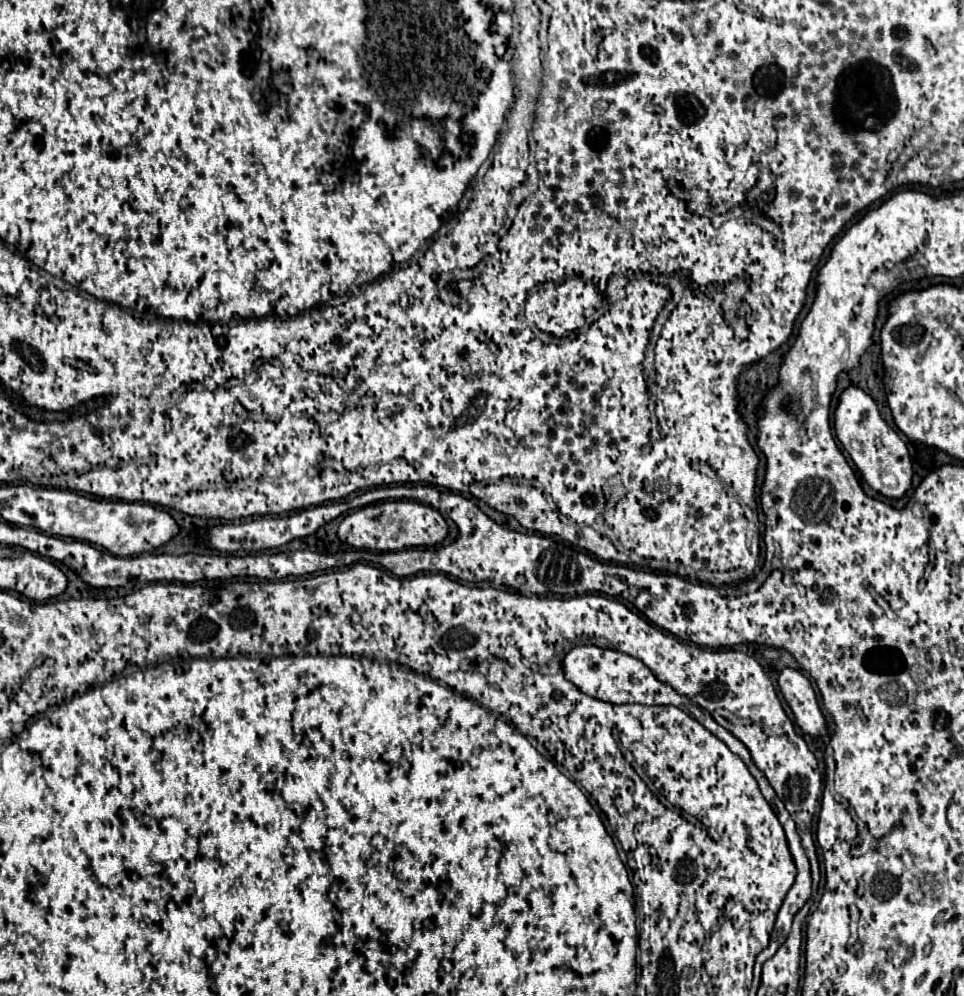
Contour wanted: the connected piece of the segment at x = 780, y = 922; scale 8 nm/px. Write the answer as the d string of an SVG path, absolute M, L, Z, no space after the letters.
M778 798L772 800L772 806L774 806L774 812L776 812L778 820L784 826L784 832L786 832L786 838L788 838L788 846L790 846L790 852L792 852L794 862L796 862L796 868L798 868L798 876L796 876L796 882L790 888L790 892L786 894L784 904L782 904L782 908L778 912L778 920L776 920L776 926L774 926L774 934L770 936L768 948L764 948L758 954L758 958L756 958L756 968L754 968L754 974L756 976L760 974L762 964L768 958L772 958L776 954L776 950L786 942L788 932L790 932L790 926L792 926L792 918L804 906L804 902L810 898L810 886L812 886L810 864L808 864L808 858L806 858L806 854L804 854L804 850L800 846L800 834L796 830L796 824L794 824L794 820L790 818L788 810L784 808L784 804Z

